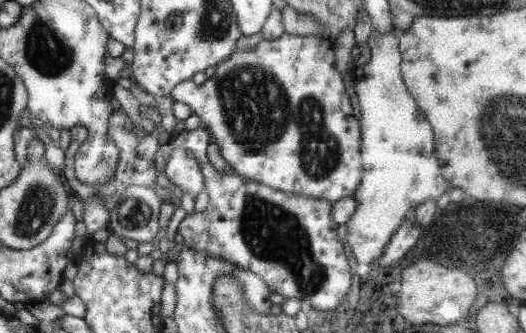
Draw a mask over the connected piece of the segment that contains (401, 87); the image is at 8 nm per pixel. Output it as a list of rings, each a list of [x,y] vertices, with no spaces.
[[[374,29],[366,40],[370,49],[368,63],[360,68],[353,68],[352,78],[358,100],[362,131],[362,172],[361,183],[357,185],[354,196],[356,211],[344,226],[346,226],[345,241],[350,247],[357,263],[372,263],[378,259],[388,247],[388,239],[392,239],[394,232],[401,227],[402,219],[426,201],[437,201],[446,190],[451,189],[442,173],[441,165],[434,149],[432,126],[426,121],[416,99],[409,93],[404,79],[401,77],[402,54],[398,34],[394,32],[380,35]]]

